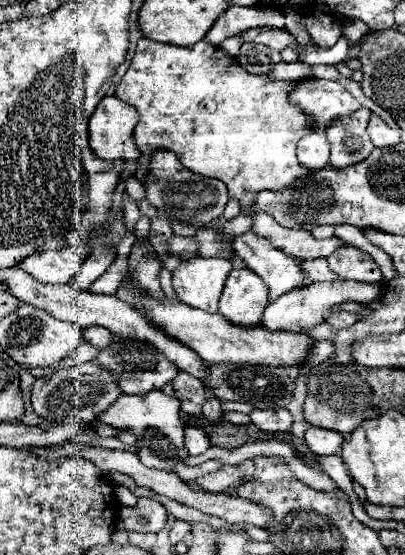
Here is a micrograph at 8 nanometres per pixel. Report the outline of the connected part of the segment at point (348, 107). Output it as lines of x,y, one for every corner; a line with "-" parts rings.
307,78
297,82
289,102
299,106
313,122
313,132
325,132
335,120
359,108
359,102
335,80

